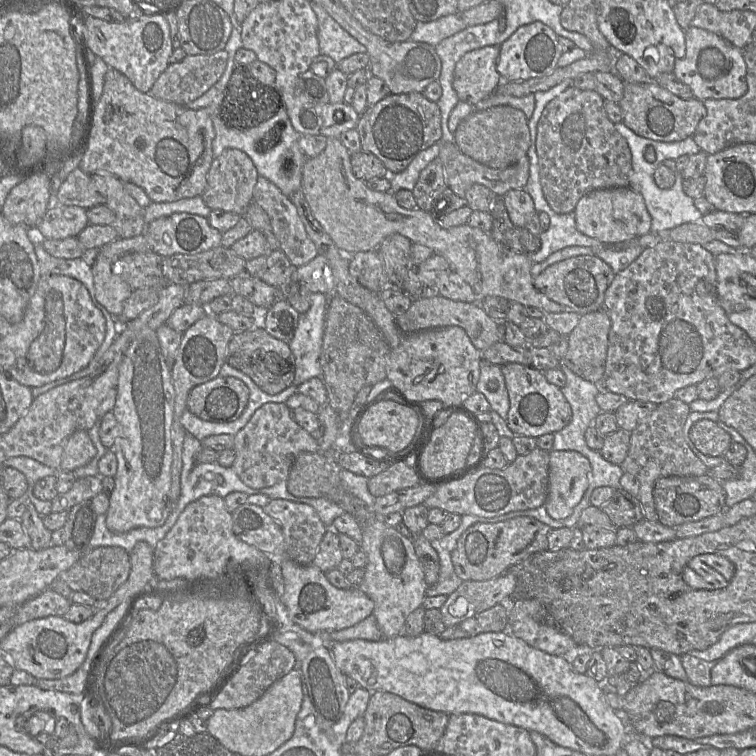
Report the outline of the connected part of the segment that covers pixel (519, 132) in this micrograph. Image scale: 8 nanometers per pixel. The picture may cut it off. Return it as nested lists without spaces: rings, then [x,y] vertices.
[[[495,106],[475,110],[463,119],[454,132],[454,142],[460,151],[493,169],[505,169],[515,165],[526,156],[530,146],[528,119],[525,114],[511,106]]]

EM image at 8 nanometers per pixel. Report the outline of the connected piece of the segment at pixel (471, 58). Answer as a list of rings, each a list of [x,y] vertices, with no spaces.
[[[485,46],[464,54],[453,72],[453,89],[459,101],[472,106],[494,93],[503,81],[496,69],[499,46]]]

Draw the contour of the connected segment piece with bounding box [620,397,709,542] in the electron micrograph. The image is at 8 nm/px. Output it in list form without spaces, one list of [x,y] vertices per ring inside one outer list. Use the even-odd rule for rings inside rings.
[[[673,397],[657,405],[657,408],[644,418],[630,432],[630,446],[620,466],[625,473],[631,474],[639,483],[638,499],[642,506],[644,519],[632,529],[639,541],[664,542],[677,537],[675,528],[658,521],[653,489],[655,482],[666,476],[697,477],[708,474],[708,467],[693,453],[686,442],[684,425],[691,412],[689,404]]]

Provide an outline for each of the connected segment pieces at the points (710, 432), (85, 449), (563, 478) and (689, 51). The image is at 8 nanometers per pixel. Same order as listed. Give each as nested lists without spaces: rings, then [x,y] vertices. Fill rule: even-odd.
[[[709,419],[694,423],[689,438],[699,451],[708,456],[723,456],[733,442],[729,433]]]
[[[86,430],[75,431],[67,440],[63,449],[60,470],[72,472],[85,466],[96,457],[89,433]]]
[[[552,450],[549,454],[548,495],[544,506],[553,519],[565,519],[588,488],[591,464],[577,451]]]
[[[690,26],[685,30],[686,54],[676,60],[673,74],[692,91],[695,99],[737,99],[747,92],[743,50],[705,29]]]

